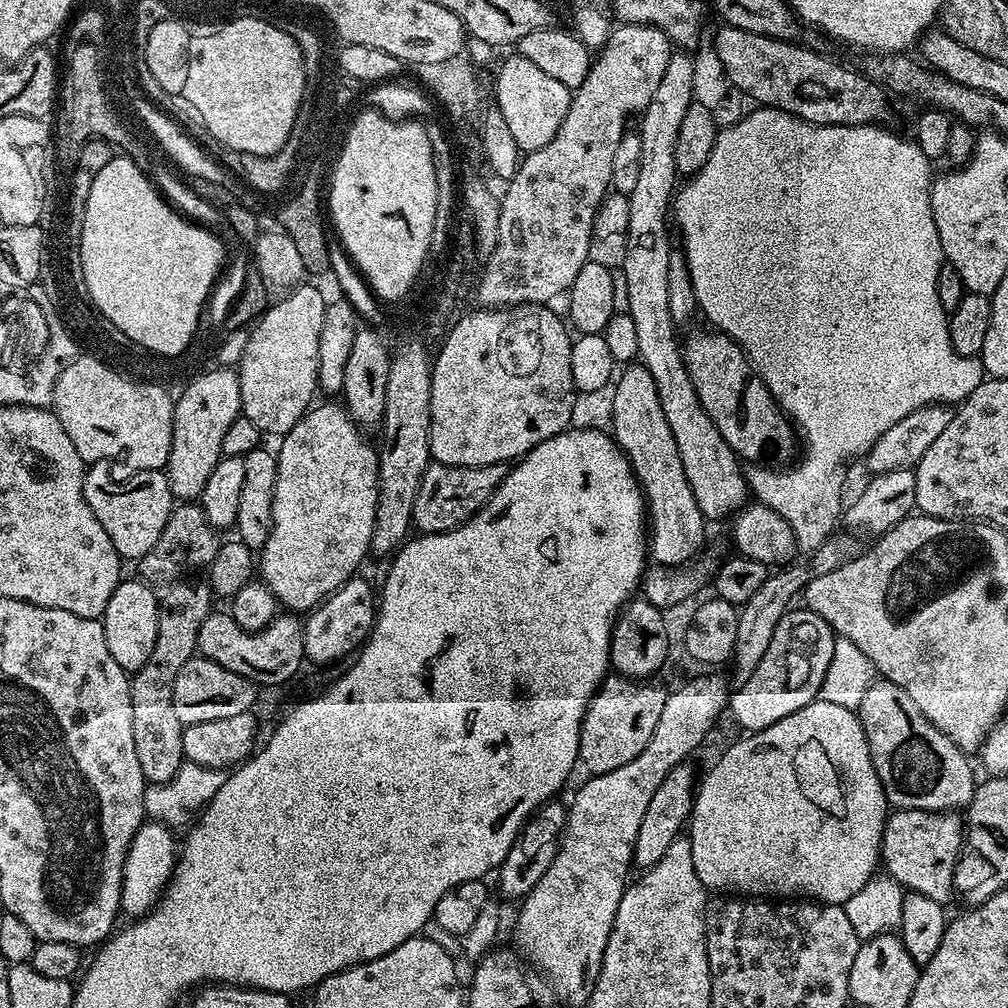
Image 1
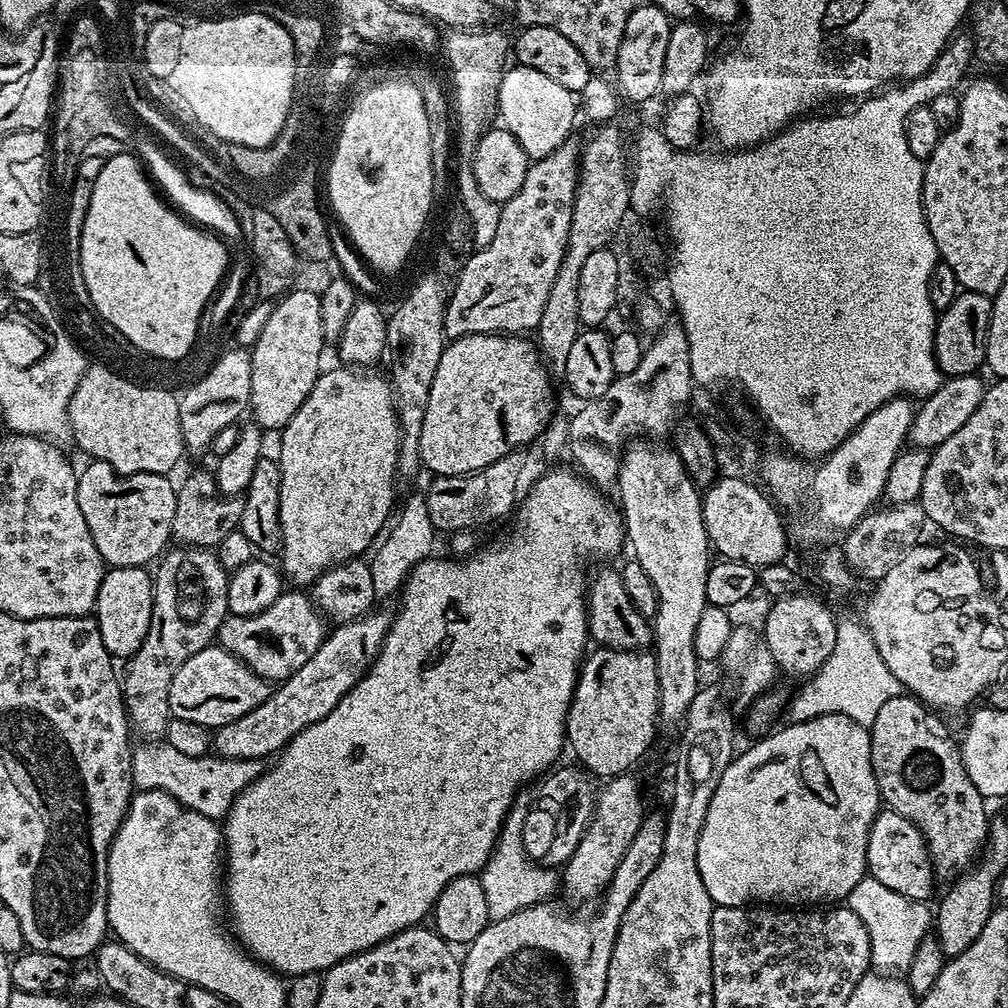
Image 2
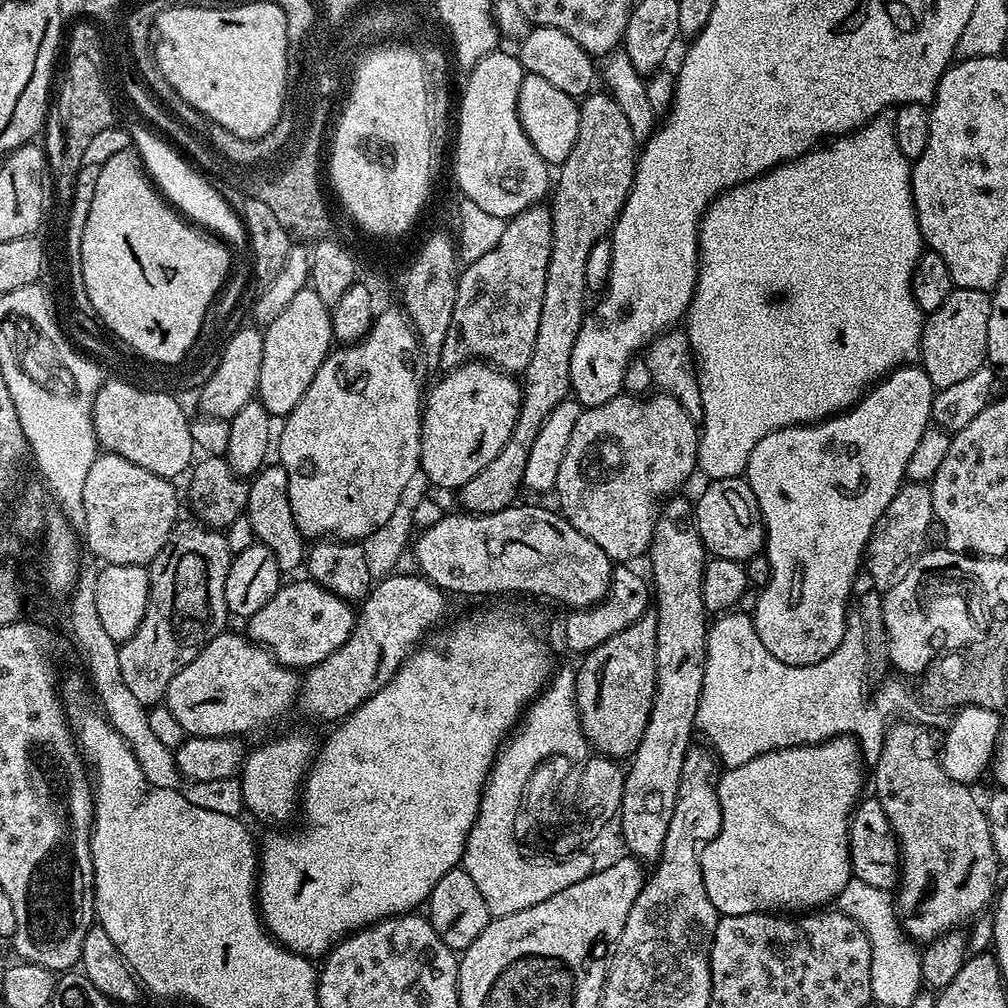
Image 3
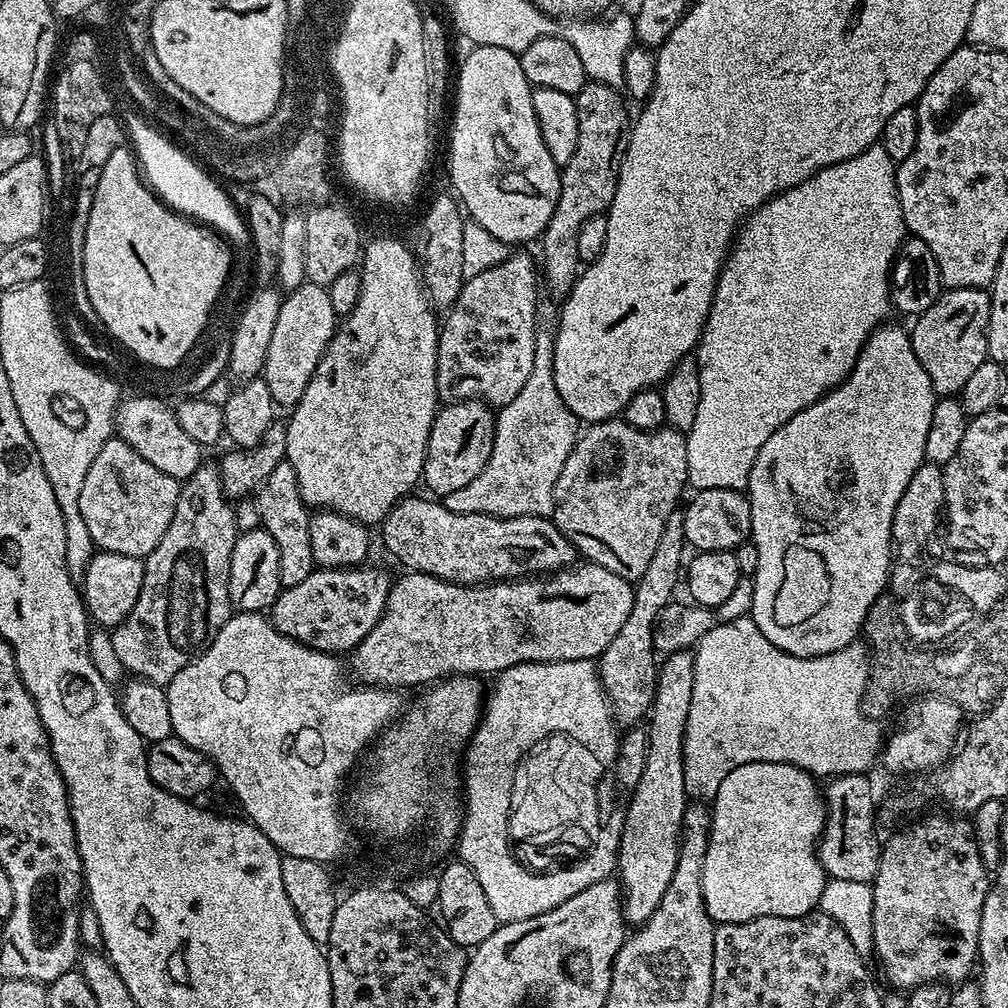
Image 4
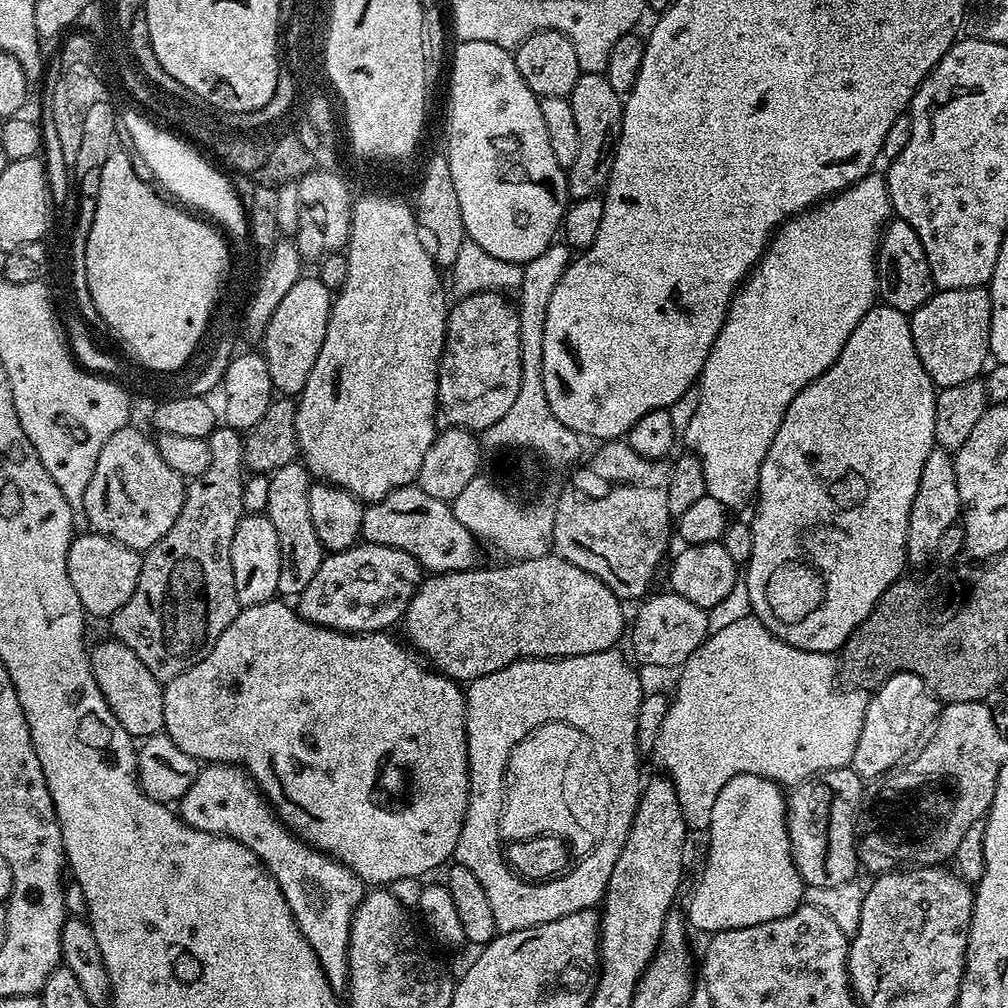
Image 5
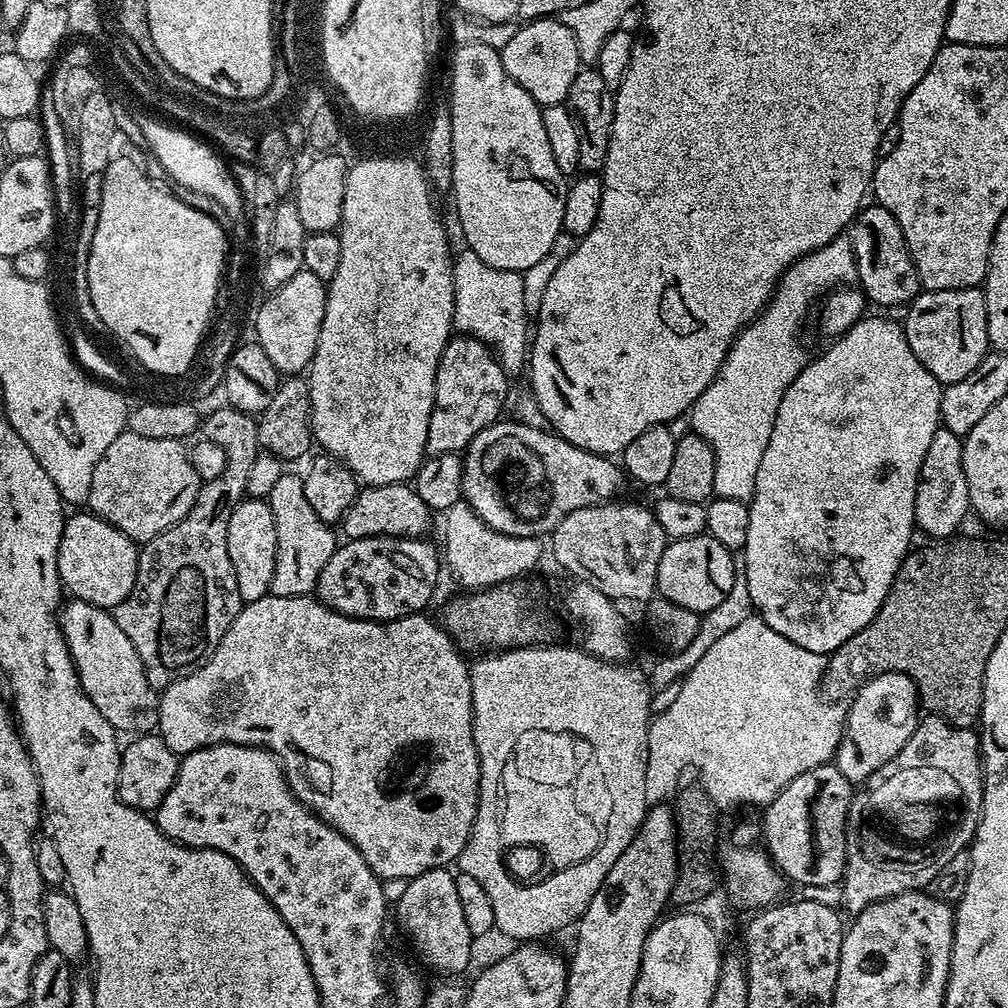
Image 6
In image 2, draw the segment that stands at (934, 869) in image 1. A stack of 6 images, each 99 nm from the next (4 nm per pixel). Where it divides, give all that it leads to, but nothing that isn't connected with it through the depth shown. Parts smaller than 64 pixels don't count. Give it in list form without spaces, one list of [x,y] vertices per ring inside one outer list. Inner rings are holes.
[[[881,810],[870,826],[870,838],[866,846],[867,875],[890,887],[908,899],[927,901],[932,892],[934,869],[928,855],[928,844],[910,818],[891,810]]]

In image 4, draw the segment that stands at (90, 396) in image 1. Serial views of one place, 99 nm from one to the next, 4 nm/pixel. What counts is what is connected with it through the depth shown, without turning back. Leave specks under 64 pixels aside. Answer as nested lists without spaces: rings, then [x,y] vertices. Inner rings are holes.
[[[134,398],[132,403],[124,405],[123,411],[116,411],[115,431],[119,439],[125,440],[150,466],[158,466],[162,474],[170,474],[170,478],[178,481],[189,480],[202,463],[202,445],[188,437],[186,430],[178,426],[175,411],[167,403],[152,403],[152,400]]]

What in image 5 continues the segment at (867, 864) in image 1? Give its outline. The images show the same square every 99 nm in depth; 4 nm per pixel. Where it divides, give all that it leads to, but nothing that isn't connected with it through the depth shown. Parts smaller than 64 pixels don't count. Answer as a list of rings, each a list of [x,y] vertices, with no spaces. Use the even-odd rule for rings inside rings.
[[[738,774],[734,778],[730,778],[730,782],[726,782],[726,786],[722,786],[722,790],[718,790],[718,798],[714,802],[714,810],[712,811],[712,820],[706,829],[706,835],[708,835],[708,861],[704,864],[704,873],[701,874],[700,881],[696,884],[696,893],[693,894],[692,901],[688,904],[688,912],[686,911],[687,923],[695,931],[697,928],[698,931],[704,932],[703,934],[711,934],[722,930],[758,926],[762,922],[774,922],[778,918],[786,918],[786,914],[794,914],[794,910],[805,903],[804,889],[806,885],[796,868],[796,860],[792,857],[792,843],[788,837],[787,810],[788,801],[785,789],[774,781],[762,778],[758,774]]]

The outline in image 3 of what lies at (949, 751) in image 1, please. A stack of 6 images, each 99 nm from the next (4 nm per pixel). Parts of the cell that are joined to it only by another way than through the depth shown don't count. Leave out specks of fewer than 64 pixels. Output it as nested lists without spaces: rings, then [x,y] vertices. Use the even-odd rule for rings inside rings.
[[[907,718],[901,721],[901,724],[893,723],[884,734],[882,754],[878,754],[878,762],[874,765],[874,796],[890,822],[900,849],[898,891],[894,899],[903,930],[913,941],[927,942],[959,929],[964,926],[960,924],[993,903],[1002,865],[994,854],[994,842],[990,842],[990,826],[981,801],[976,801],[969,785],[954,782],[940,764],[937,733],[927,724],[917,724]]]

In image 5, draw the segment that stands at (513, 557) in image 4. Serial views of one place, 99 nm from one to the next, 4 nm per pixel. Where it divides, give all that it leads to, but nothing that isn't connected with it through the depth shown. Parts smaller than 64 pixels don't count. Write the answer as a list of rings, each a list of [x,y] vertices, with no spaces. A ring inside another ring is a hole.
[[[419,486],[399,488],[386,494],[386,498],[369,503],[362,514],[360,534],[367,543],[406,550],[406,554],[419,562],[421,569],[432,574],[465,572],[478,564],[476,533],[454,518],[449,501],[430,498]]]

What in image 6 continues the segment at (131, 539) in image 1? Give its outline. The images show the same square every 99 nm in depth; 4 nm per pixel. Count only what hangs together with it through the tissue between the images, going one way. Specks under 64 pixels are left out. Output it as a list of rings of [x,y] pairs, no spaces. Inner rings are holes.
[[[125,430],[110,446],[94,470],[94,482],[90,482],[90,494],[87,507],[92,515],[100,516],[107,524],[114,525],[122,534],[137,542],[153,540],[158,533],[174,526],[194,506],[196,495],[200,493],[202,483],[200,475],[194,470],[192,457],[187,447],[178,440],[159,440],[142,438]]]

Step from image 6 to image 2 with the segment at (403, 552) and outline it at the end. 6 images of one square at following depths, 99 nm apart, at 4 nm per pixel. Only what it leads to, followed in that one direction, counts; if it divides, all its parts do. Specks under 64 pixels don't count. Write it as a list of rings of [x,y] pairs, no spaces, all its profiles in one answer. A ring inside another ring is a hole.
[[[285,590],[262,614],[253,616],[229,615],[222,622],[216,640],[234,658],[238,658],[254,674],[269,682],[283,682],[302,665],[310,662],[311,656],[322,646],[326,635],[325,617],[312,603],[312,597],[304,590]]]

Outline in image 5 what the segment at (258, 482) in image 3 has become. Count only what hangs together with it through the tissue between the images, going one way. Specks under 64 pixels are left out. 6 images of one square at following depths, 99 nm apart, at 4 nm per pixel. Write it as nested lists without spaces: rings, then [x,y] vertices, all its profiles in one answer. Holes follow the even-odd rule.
[[[293,462],[277,468],[268,476],[268,481],[270,502],[266,514],[270,522],[274,522],[282,558],[282,566],[278,570],[278,593],[284,598],[298,598],[302,590],[310,586],[314,574],[318,574],[326,555],[324,548],[318,542],[318,534],[314,534],[314,522],[310,522],[310,505],[306,498],[314,480],[303,463]]]

